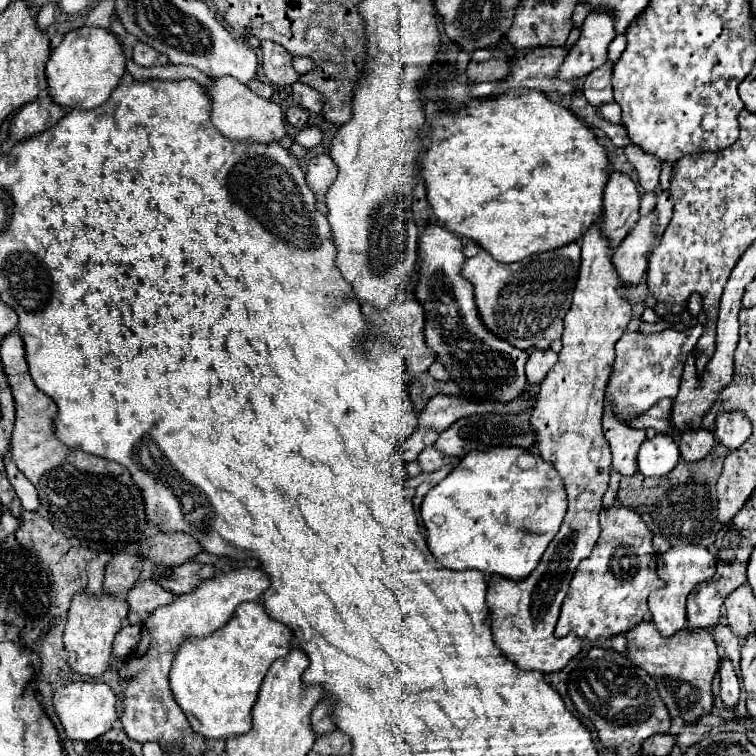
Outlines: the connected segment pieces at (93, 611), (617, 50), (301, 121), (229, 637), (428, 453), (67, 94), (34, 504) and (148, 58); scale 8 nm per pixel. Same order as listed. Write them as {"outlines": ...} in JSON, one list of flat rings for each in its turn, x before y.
{"outlines":[[[84,592,76,594,64,628,64,648,68,652,70,670,82,676,100,678,110,668,112,642,114,636,120,632,120,628,126,624,126,614,128,614,126,600,122,602,110,594,100,594,100,596,88,596]],[[624,34,616,36,608,46,608,62,616,62,616,58,620,58,622,52,624,52]],[[290,106,286,110,286,120,294,128,304,128,306,122,308,122,308,112,304,108,300,108,300,106]],[[242,602,226,626,206,638,188,638,170,670,170,688,192,728,204,738,228,738,252,728,252,706,274,660,292,648,292,630,270,618,262,604]],[[426,446,424,452,420,454,418,462,424,468,424,472,434,472,446,464,446,456,436,446]],[[78,28,64,36,60,46,52,50,50,60,46,62,48,90,54,104,62,108,80,108,92,110,108,100,110,92,120,82,126,58,118,38,104,28]],[[8,454,4,456,4,466,6,466,6,476,8,476,10,484,14,486,16,494,22,502,22,508,36,510,40,506,40,502,38,502,38,494,36,494,36,488,32,486,32,482,28,482,28,478,16,468,16,464,10,460]],[[138,42,134,46,134,52,132,52,132,60,138,64,138,66,158,66,158,64,168,64,168,58,156,50,152,50,148,44,144,42]]]}

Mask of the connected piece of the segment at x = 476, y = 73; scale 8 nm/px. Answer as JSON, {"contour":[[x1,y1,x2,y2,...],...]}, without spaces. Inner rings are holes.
{"contour":[[502,48,476,50,470,58,466,78,470,84,500,80,504,78,504,74,508,74,508,66,510,66,510,60,504,56]]}

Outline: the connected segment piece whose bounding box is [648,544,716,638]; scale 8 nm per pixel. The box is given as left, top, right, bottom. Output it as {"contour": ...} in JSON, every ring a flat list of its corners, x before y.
{"contour":[[692,544,674,546,668,552,658,556,658,576,666,582,666,586,650,594,648,606,650,606,654,626,662,636,668,638,686,626,686,598,690,590,696,584,710,580,714,574,716,574,716,558,704,546,692,546]]}

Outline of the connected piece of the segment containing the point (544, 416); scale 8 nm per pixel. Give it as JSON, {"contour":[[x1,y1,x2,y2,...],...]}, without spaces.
{"contour":[[594,224,582,236,580,276,578,276,578,282,574,288,572,306,564,316,562,350,558,354,556,366,548,372,548,376,540,384,540,394,538,394,538,400,536,400,532,416,530,416,530,422,532,422,536,434,540,436,540,444,538,444,540,456,546,462,550,462,558,470,560,478,564,480,564,486,568,492,568,512,566,512,566,518,562,522,560,532,554,536,548,550,544,552,540,564,536,566,536,570,528,578,514,582,514,580,506,580,500,576,490,576,490,580,488,580,486,600,488,600,492,622,494,622,496,644,500,646,500,650,508,658,512,658,512,662,518,664,520,670,538,670,542,674,560,672,582,650,582,640,576,634,568,634,566,638,554,638,554,626,556,626,558,610,560,610,558,600,562,600,566,596,566,590,570,586,570,578,572,578,576,566,592,552,592,546,596,544,596,538,600,534,598,512,602,508,602,496,608,488,608,472,610,472,610,464,612,464,610,446,604,438,602,424,600,424,602,408,604,408,604,392,606,392,606,384,608,384,608,378,612,374,612,366,614,366,614,346,620,340,620,336,624,334,626,324,632,318,632,306,624,298,620,298,620,294,616,294,618,284,620,284,618,274,610,262,608,240,604,234,598,232,598,226]]}

